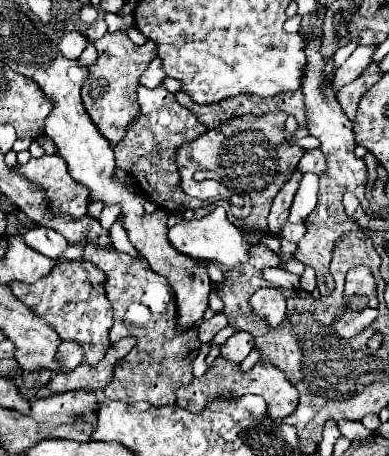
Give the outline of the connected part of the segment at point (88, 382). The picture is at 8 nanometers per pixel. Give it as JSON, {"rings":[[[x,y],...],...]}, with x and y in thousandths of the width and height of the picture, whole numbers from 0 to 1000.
{"rings":[[[337,737],[306,746],[275,768],[270,785],[254,789],[249,803],[229,807],[224,794],[213,794],[183,820],[147,820],[136,833],[126,833],[126,842],[116,842],[116,851],[131,864],[157,864],[172,855],[229,855],[229,860],[270,855],[290,838],[290,803],[347,759],[347,750],[352,746]]]}

